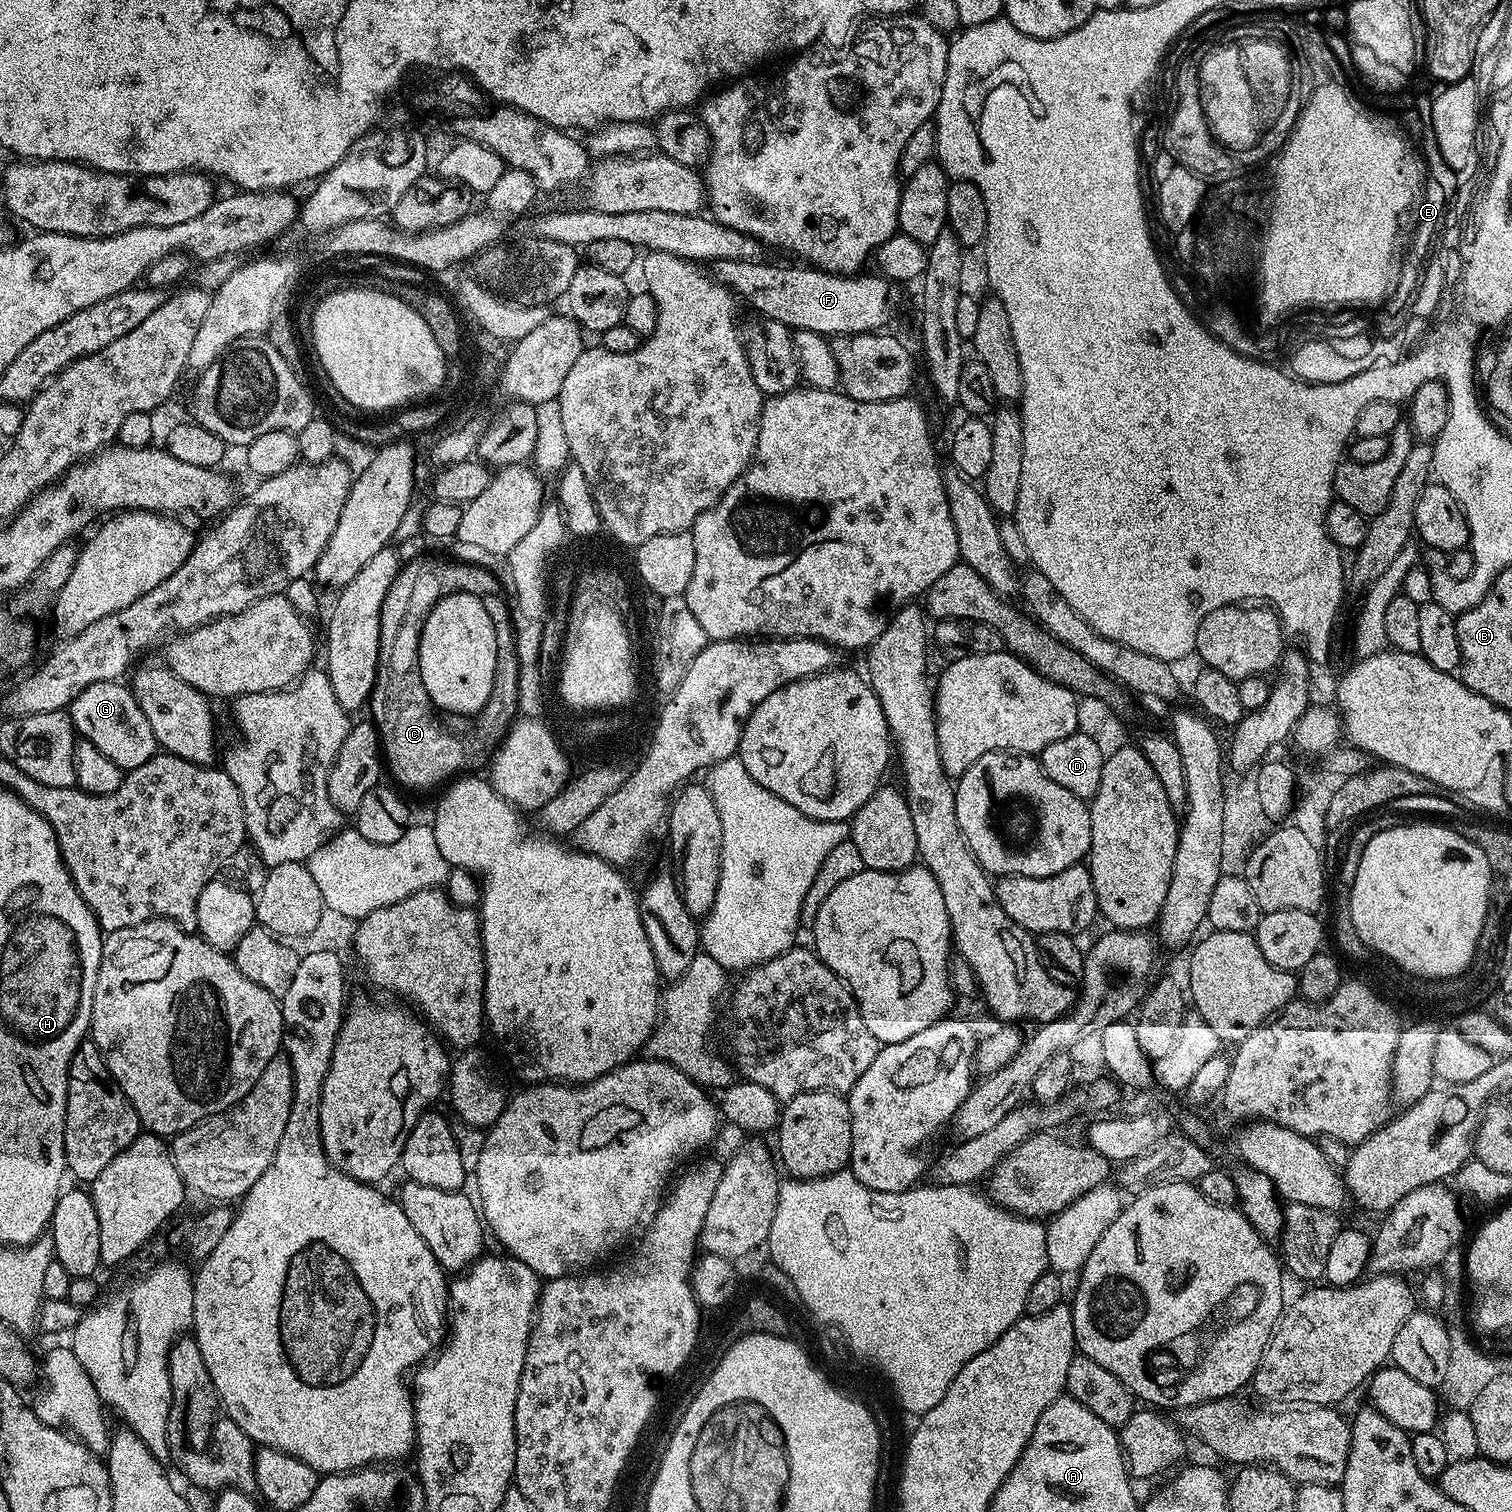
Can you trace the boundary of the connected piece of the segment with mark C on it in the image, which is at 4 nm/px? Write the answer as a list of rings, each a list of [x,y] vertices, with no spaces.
[[[396,672],[396,676],[376,676],[371,706],[370,722],[380,722],[376,732],[380,735],[380,751],[387,775],[389,772],[401,789],[439,789],[467,769],[464,767],[468,764],[468,752],[463,742],[440,725],[441,717],[434,711],[420,676],[400,676],[400,672]]]

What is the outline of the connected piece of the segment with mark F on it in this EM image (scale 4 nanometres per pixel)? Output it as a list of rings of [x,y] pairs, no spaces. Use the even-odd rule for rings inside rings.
[[[718,260],[711,265],[711,275],[715,276],[720,283],[725,284],[741,301],[744,300],[748,304],[752,304],[752,308],[756,312],[761,312],[765,321],[773,320],[774,322],[782,322],[787,328],[791,328],[796,332],[802,330],[814,330],[818,334],[829,338],[838,336],[849,336],[850,334],[862,334],[863,332],[878,332],[887,329],[889,326],[888,319],[892,316],[892,288],[884,276],[873,274],[874,276],[864,276],[865,274],[837,274],[835,272],[821,272],[815,266],[800,266],[804,268],[783,268],[780,264],[764,264],[765,262],[757,262],[755,260]]]

